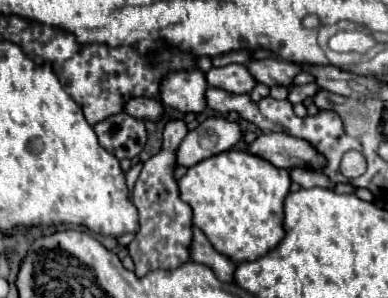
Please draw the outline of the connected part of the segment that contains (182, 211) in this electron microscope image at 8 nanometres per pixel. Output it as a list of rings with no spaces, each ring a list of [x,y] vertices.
[[[168,121],[164,129],[162,149],[158,155],[152,155],[136,181],[132,191],[132,203],[140,213],[140,231],[134,241],[128,245],[128,253],[134,261],[136,277],[144,277],[148,271],[156,269],[176,269],[190,261],[190,233],[192,233],[192,209],[180,199],[178,181],[174,179],[176,169],[176,151],[188,133],[186,125],[178,121]]]

